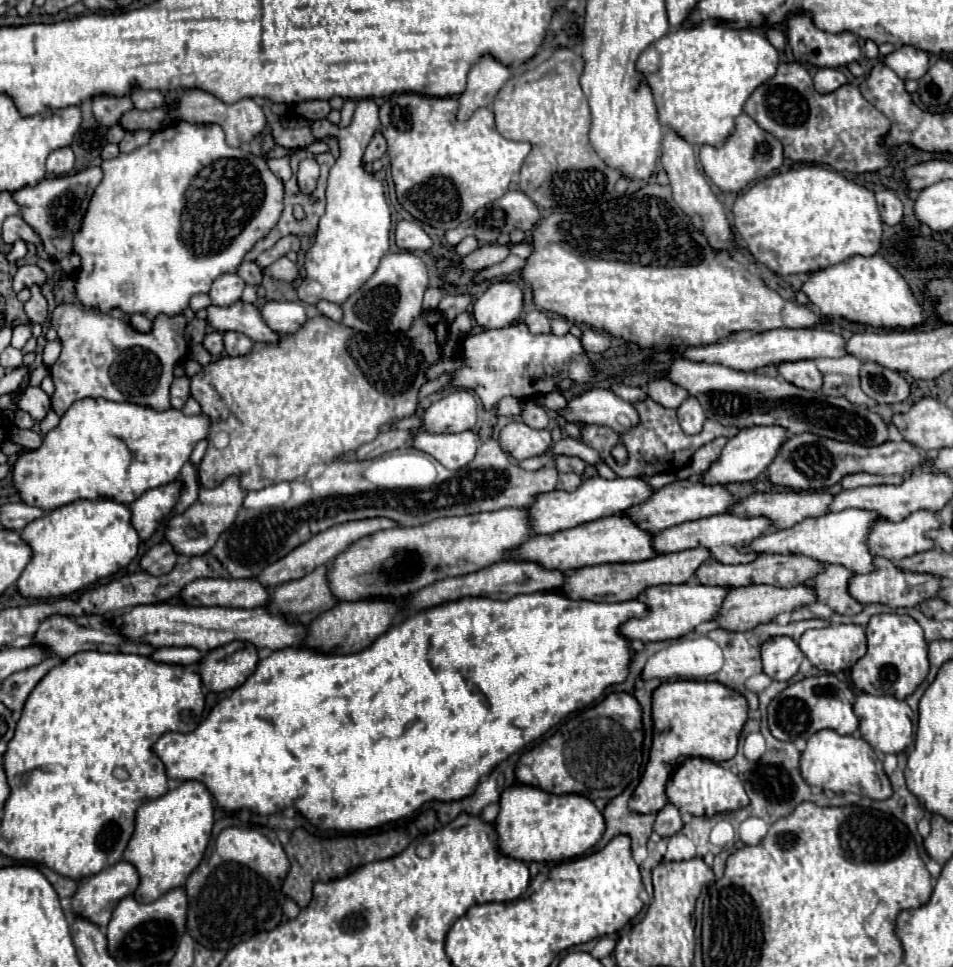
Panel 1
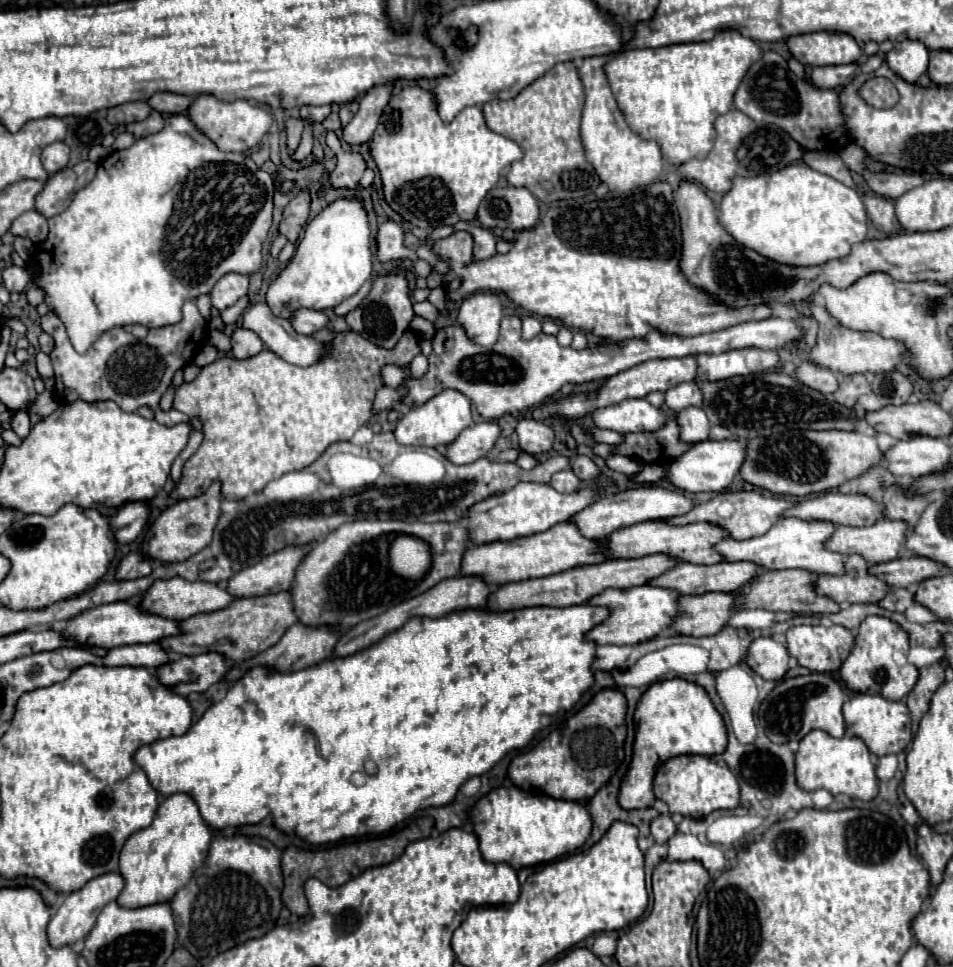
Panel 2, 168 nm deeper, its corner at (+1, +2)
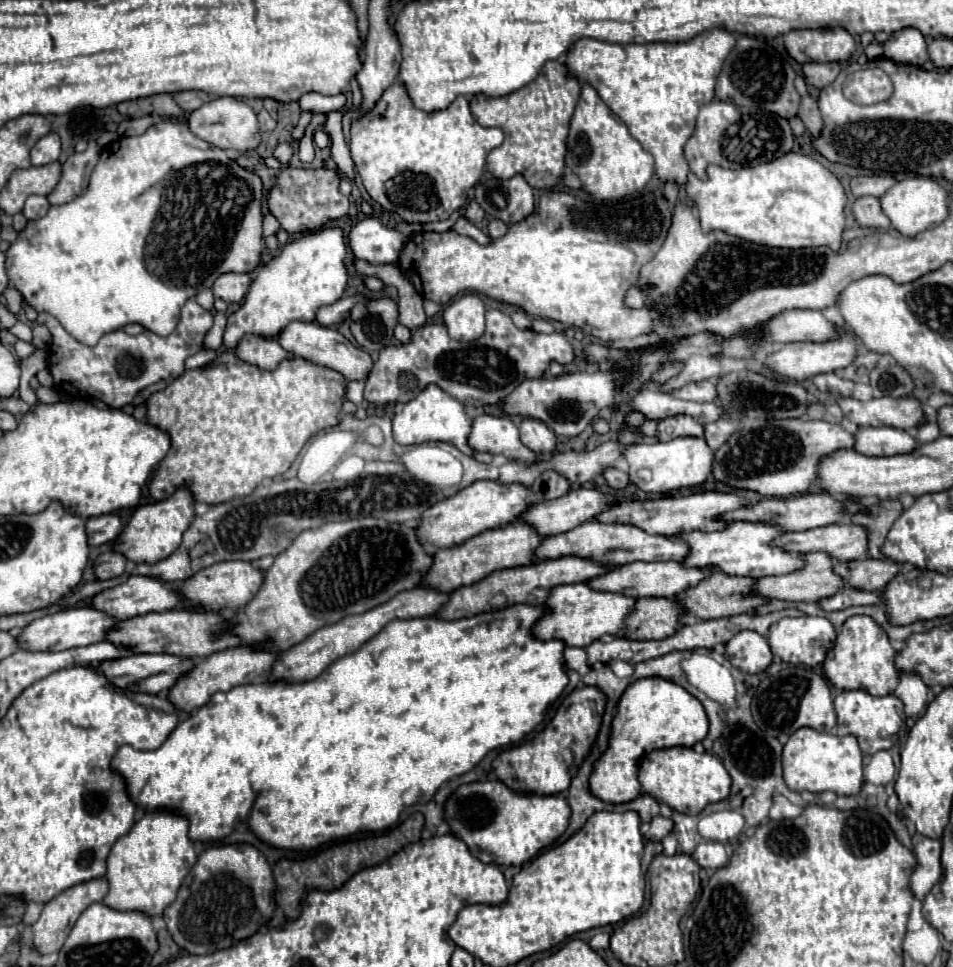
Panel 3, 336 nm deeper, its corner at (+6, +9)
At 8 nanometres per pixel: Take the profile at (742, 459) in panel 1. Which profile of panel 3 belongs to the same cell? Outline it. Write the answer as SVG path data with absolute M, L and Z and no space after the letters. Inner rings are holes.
M677 437L669 443L633 443L625 445L623 457L629 463L631 481L647 493L669 493L683 487L695 487L711 477L711 467L715 461L713 449L703 437Z

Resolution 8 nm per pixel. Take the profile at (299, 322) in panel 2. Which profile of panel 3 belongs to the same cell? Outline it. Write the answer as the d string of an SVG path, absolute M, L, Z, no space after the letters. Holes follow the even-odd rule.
M353 295L353 297L343 297L333 305L321 307L317 311L317 315L315 315L315 323L319 323L319 325L335 325L337 321L341 321L341 319L345 319L349 315L349 311L351 311L351 307L355 303L365 301L365 299L367 297L363 297L363 295Z

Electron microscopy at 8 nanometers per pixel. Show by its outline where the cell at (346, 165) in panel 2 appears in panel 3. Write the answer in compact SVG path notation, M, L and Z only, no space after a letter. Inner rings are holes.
M283 169L277 185L269 191L269 211L277 217L287 233L313 231L331 219L339 219L349 211L349 199L339 191L341 177L337 169Z

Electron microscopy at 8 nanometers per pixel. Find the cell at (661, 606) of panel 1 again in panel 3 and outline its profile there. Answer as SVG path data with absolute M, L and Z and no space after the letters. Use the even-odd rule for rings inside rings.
M577 583L577 585L559 585L551 591L547 601L547 613L537 621L533 633L547 641L547 639L563 639L569 647L587 647L593 641L605 637L605 635L621 635L627 627L627 619L631 611L635 609L637 599L623 595L623 593L611 593L611 591L599 591L593 589L589 583Z

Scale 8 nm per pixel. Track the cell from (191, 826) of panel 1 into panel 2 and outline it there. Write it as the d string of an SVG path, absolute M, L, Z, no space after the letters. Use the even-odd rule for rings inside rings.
M186 794L168 796L158 806L154 822L148 828L132 834L120 852L120 874L124 878L124 890L120 892L116 902L120 902L120 906L124 906L124 908L140 908L140 906L170 902L172 896L188 884L188 880L192 878L196 868L200 868L204 864L204 858L208 854L208 846L210 846L210 830L204 824L196 802Z

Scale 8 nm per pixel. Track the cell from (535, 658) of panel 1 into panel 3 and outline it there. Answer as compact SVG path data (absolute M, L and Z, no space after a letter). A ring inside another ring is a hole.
M509 605L505 609L497 609L457 621L445 621L439 617L395 619L387 623L387 627L383 627L383 631L375 635L371 641L367 641L359 651L337 659L313 681L289 683L279 679L279 681L265 681L257 685L253 683L237 685L227 693L215 693L213 701L199 707L185 721L181 721L159 749L139 751L133 749L131 745L123 745L113 757L113 769L125 777L127 791L139 807L145 807L149 811L167 807L175 813L185 815L191 821L189 837L193 841L197 839L213 841L229 835L239 823L239 819L243 817L243 809L245 809L245 817L251 813L249 825L255 831L255 835L265 843L281 849L315 849L323 843L349 837L353 833L391 829L397 823L403 807L417 803L421 797L423 803L431 801L437 789L445 781L471 771L489 751L519 743L527 733L531 733L541 723L545 709L559 699L559 695L569 683L565 657L563 657L565 643L561 639L541 641L533 635L533 627L543 615L545 615L545 607L539 605Z

